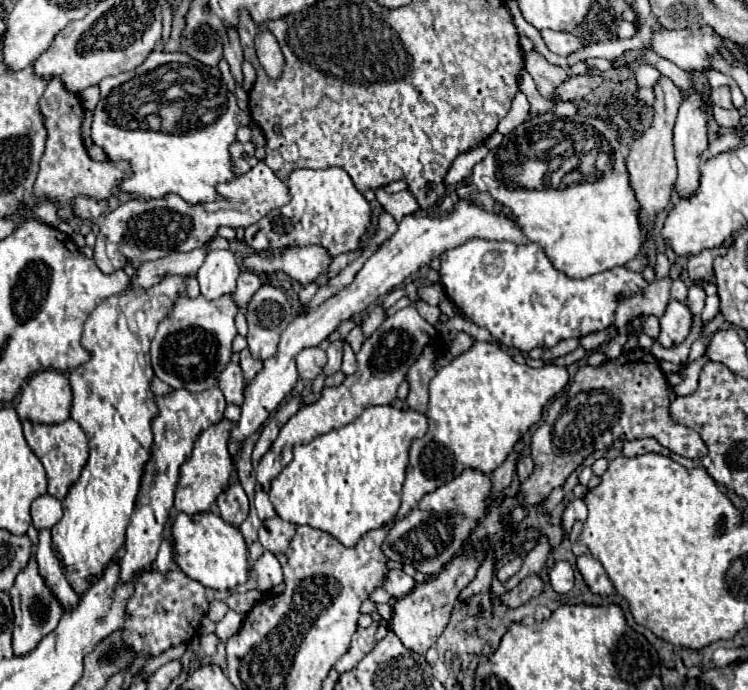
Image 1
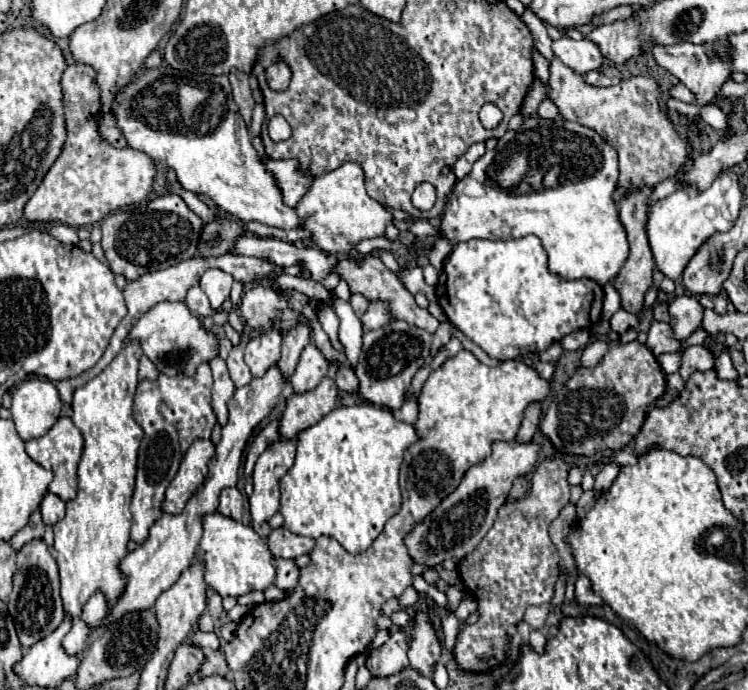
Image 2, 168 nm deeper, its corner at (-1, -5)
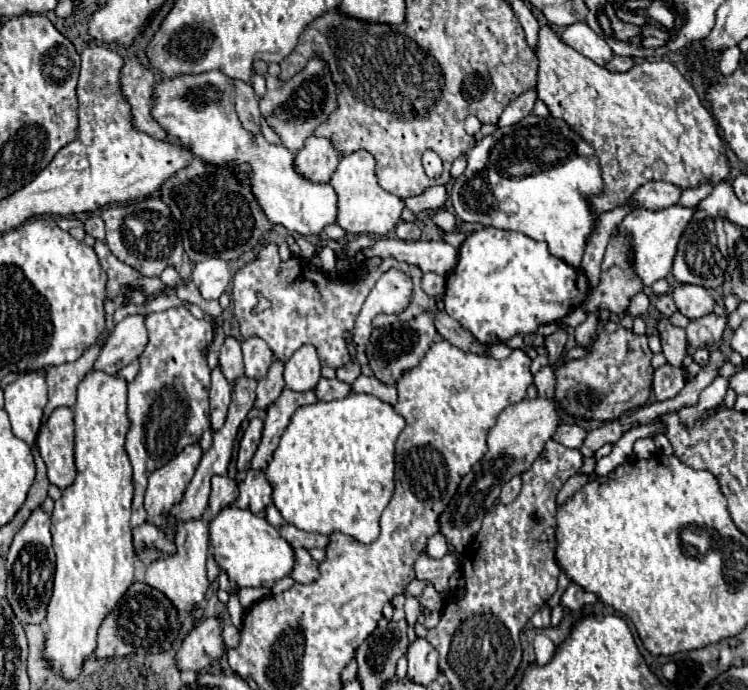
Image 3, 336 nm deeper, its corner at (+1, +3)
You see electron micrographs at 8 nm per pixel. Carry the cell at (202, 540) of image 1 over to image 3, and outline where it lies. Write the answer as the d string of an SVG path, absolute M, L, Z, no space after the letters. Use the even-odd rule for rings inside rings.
M234 506L222 508L220 514L214 520L210 520L208 534L218 568L226 572L230 582L234 582L240 588L272 586L274 580L288 576L294 566L292 546L280 538L274 526L270 526L264 518L258 518L248 510L240 510Z

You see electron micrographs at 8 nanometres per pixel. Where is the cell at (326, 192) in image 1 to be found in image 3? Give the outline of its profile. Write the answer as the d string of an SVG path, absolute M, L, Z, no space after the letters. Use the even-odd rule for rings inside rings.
M358 150L352 152L348 156L342 156L336 172L332 174L332 180L328 184L332 184L336 196L338 196L338 220L336 224L342 226L346 232L354 232L354 234L374 234L374 236L384 236L390 230L394 230L394 226L400 220L400 212L404 210L404 202L382 190L378 186L376 174L374 174L374 156L366 150Z

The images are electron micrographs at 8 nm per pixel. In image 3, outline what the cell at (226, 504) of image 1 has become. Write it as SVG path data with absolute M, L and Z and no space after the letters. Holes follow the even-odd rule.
M214 476L212 478L212 494L210 494L210 512L216 516L220 508L234 504L238 496L238 486L228 476Z

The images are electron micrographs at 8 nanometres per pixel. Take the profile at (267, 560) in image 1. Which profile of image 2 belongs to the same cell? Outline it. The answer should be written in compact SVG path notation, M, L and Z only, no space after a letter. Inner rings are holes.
M276 558L274 560L274 566L278 568L278 576L276 576L276 586L280 590L294 590L296 584L298 584L298 578L300 578L300 568L296 566L294 560L284 560L284 558Z

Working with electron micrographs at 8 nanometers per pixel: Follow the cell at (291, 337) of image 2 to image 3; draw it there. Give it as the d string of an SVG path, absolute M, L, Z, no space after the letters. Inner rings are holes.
M274 360L268 374L258 382L256 408L268 408L284 388L284 360Z

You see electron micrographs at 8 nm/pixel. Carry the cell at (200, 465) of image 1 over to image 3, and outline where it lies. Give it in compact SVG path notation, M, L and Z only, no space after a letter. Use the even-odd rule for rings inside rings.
M190 444L174 460L170 460L166 466L162 466L150 476L144 496L148 522L154 524L154 520L158 520L162 512L170 510L178 500L182 500L182 494L188 482L192 480L200 458L202 458L200 444Z

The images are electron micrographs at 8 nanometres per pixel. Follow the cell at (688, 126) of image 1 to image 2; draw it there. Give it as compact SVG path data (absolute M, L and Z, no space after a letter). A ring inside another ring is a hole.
M724 40L710 42L710 44L698 44L698 46L690 42L672 44L672 46L654 46L652 56L662 68L672 72L684 86L688 86L696 94L698 104L710 104L716 92L720 90L722 82L726 82L732 72L732 50L728 42Z

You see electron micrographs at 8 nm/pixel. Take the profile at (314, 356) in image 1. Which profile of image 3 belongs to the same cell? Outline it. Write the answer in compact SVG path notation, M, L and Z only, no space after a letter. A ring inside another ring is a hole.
M304 344L292 354L284 368L284 382L290 390L314 390L320 380L320 360L312 344Z

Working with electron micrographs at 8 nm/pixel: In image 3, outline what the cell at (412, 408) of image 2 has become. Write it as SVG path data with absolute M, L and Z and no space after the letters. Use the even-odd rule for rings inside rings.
M322 378L314 390L316 390L316 396L318 396L320 400L328 402L328 400L346 398L346 396L352 392L352 386L350 386L350 384L344 384L342 380L336 380L336 378L334 378L334 380Z

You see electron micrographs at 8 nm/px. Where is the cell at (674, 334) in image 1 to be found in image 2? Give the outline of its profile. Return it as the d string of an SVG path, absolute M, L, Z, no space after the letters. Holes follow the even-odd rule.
M674 296L670 300L670 324L674 328L676 340L684 342L698 326L702 324L702 312L704 308L700 306L696 296Z

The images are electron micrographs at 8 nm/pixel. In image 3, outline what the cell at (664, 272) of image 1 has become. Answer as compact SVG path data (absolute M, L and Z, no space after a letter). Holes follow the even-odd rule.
M640 292L634 298L632 298L630 306L627 309L628 314L633 317L640 316L647 312L650 306L650 300L648 296Z

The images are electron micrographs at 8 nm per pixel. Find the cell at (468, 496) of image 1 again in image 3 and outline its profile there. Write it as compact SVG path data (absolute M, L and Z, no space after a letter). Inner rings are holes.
M534 398L534 400L522 400L518 404L512 404L498 416L496 426L488 432L488 452L472 468L472 472L462 478L456 496L450 500L448 508L440 514L438 520L440 534L458 554L462 554L476 538L476 532L480 530L486 512L500 498L502 484L506 484L512 476L526 472L532 466L532 462L538 458L548 438L552 438L552 434L556 432L558 414L560 410L554 400Z

